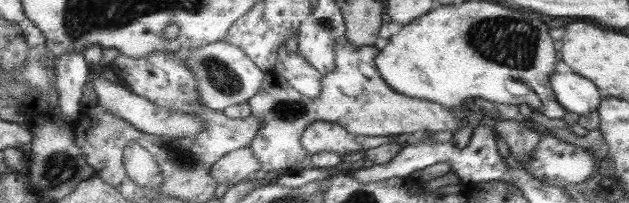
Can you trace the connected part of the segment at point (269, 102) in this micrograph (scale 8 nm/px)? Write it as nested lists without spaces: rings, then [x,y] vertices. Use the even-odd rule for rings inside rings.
[[[345,35],[335,40],[336,67],[328,75],[323,77],[323,87],[320,95],[314,99],[303,96],[293,87],[281,87],[277,83],[277,76],[274,73],[265,73],[264,86],[260,92],[252,99],[248,100],[253,117],[260,119],[260,131],[252,141],[250,147],[253,154],[261,162],[261,169],[256,171],[254,177],[257,181],[264,183],[274,183],[283,175],[289,175],[297,170],[299,163],[307,159],[307,150],[301,146],[301,139],[304,132],[314,122],[328,122],[339,124],[340,127],[347,129],[353,135],[363,135],[365,139],[371,139],[379,136],[399,136],[403,134],[417,133],[438,133],[441,131],[456,132],[463,126],[463,115],[456,110],[445,108],[439,103],[417,97],[406,97],[390,87],[389,83],[384,80],[382,73],[378,71],[376,64],[377,46],[361,46],[349,42]]]

